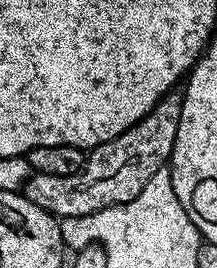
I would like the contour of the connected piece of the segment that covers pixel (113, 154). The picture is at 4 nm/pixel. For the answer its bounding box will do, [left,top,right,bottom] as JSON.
[23,89,182,219]

